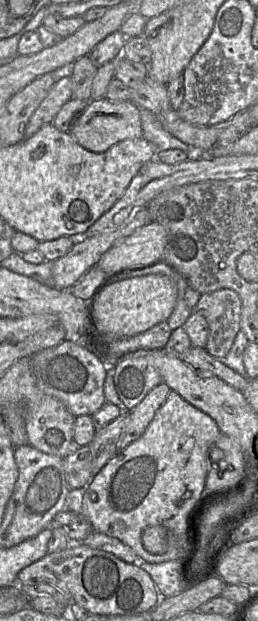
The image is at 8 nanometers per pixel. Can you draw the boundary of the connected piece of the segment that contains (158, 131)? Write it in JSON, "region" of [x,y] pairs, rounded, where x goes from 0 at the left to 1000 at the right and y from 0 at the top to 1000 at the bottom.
{"region":[[[539,172],[547,190],[554,221],[597,232],[609,245],[647,240],[698,240],[713,243],[729,254],[775,254],[775,245],[791,242],[764,242],[698,224],[659,216],[628,201],[620,188],[581,177]]]}

